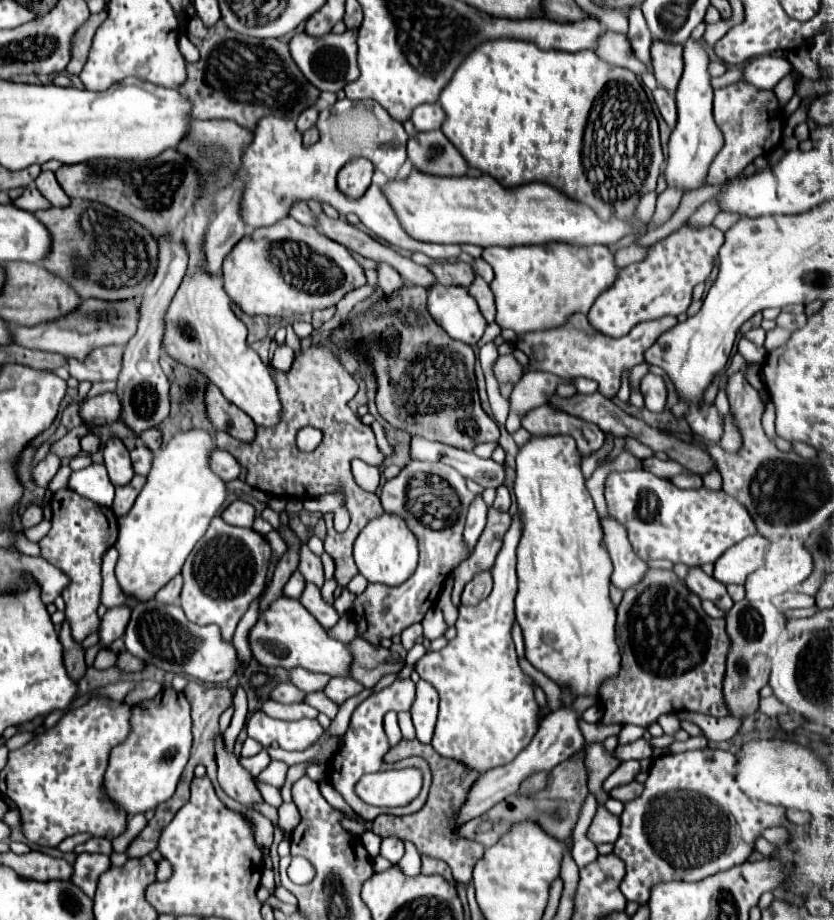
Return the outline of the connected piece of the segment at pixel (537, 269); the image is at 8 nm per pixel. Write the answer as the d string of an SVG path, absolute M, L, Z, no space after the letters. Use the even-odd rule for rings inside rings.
M547 243L547 247L487 247L481 257L495 271L491 291L497 305L497 325L501 329L513 329L515 333L555 327L571 313L587 313L595 299L615 285L619 275L615 257L607 247L559 247L557 243Z

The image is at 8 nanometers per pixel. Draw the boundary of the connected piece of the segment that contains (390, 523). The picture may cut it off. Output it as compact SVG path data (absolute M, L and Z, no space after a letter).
M383 513L379 519L367 523L355 539L355 563L369 583L401 585L417 567L417 539L411 535L403 519Z

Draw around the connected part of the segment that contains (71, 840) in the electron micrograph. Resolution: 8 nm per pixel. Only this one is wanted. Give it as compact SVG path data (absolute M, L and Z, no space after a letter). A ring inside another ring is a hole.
M73 835L73 837L67 837L65 841L61 841L59 845L57 845L57 849L61 851L61 853L69 853L69 851L73 851L73 847L75 845L79 845L79 843L85 843L87 839L91 839L91 835Z

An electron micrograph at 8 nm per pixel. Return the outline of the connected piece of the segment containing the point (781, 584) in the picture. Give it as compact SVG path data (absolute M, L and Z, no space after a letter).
M785 537L781 541L773 541L767 547L763 565L755 573L751 573L747 577L747 583L745 583L747 599L751 599L751 601L755 601L755 599L771 599L771 597L775 597L779 593L793 591L811 573L813 573L813 555L807 551L803 541L799 541L795 537Z

